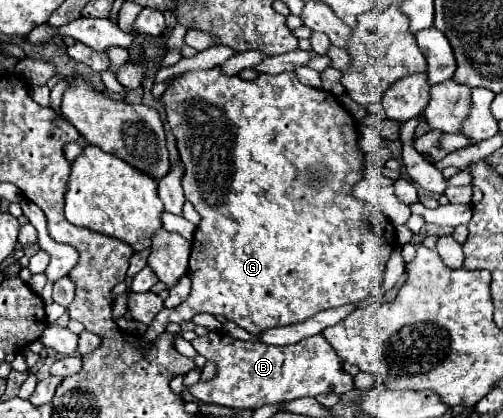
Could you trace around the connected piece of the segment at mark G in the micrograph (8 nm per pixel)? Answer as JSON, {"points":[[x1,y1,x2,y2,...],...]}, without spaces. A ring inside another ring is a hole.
{"points":[[214,66,210,70,184,72,180,76,170,78,166,84,168,84,166,92,162,94,160,100,166,108,168,124,176,136,176,146,178,146,178,152,180,152,180,158,182,158,182,164,186,170,186,174,182,178,184,194,186,194,186,200,190,200,194,204,196,212,202,216,202,222,198,224,198,228,194,232,194,240,192,240,192,254,190,254,190,268,188,268,188,276,192,280,190,296,180,306,162,308,156,314,154,322,148,326,148,330,142,336,144,342,156,340,164,332,168,322,192,320,192,316,198,312,226,316,228,320,236,322,238,326,242,326,244,330,248,330,250,334,256,336,268,328,290,326,296,320,304,322,304,318,312,318,314,314,328,310,328,308,360,302,368,294,372,294,374,288,382,286,386,262,396,246,396,232,394,232,394,226,390,224,390,220,386,216,382,216,382,212,372,210,372,208,368,208,368,204,358,202,350,196,352,186,362,178,362,174,360,174,362,152,358,148,358,130,356,130,358,124,334,94,330,94,326,90,304,86,296,78,294,72,276,74,276,76,260,72,258,78,254,78,254,80,242,80,240,76,222,74,220,66]]}

